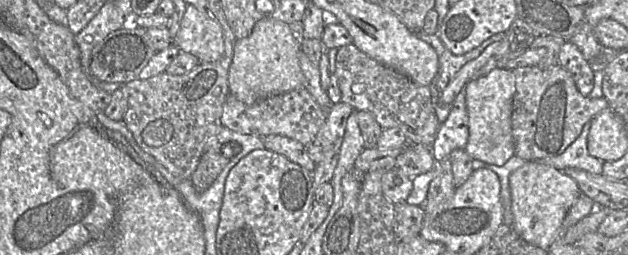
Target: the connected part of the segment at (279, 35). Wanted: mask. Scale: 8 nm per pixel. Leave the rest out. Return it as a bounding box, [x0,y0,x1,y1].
[228,16,303,104]

